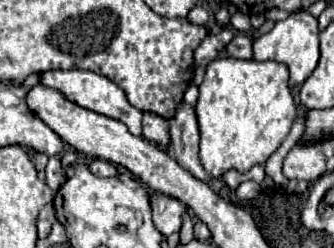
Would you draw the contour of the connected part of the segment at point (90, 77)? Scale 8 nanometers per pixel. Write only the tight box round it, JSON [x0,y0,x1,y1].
[40,70,142,136]

